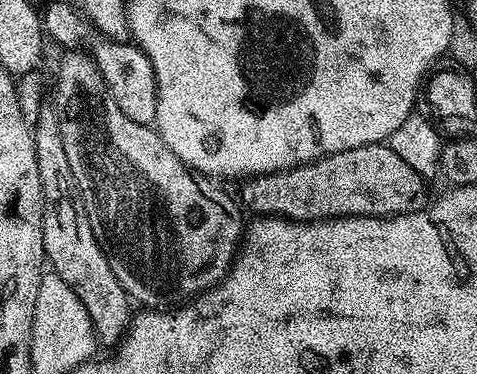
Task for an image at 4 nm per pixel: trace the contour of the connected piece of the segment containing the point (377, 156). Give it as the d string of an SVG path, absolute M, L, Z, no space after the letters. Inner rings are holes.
M386 142L361 145L357 149L345 149L341 153L328 155L326 159L314 159L312 163L302 163L300 167L291 167L287 171L273 171L268 175L254 176L250 181L244 183L247 184L243 187L243 199L241 198L241 203L246 210L248 207L248 209L252 211L252 216L278 217L280 220L290 220L293 223L300 224L318 223L320 219L345 219L354 215L377 215L380 217L404 215L405 213L424 210L429 203L427 191L423 188L423 183L425 183L424 178L419 176L413 169L409 169L409 167L405 165L405 161L401 161L401 157L397 157L397 153L393 153L393 149Z

